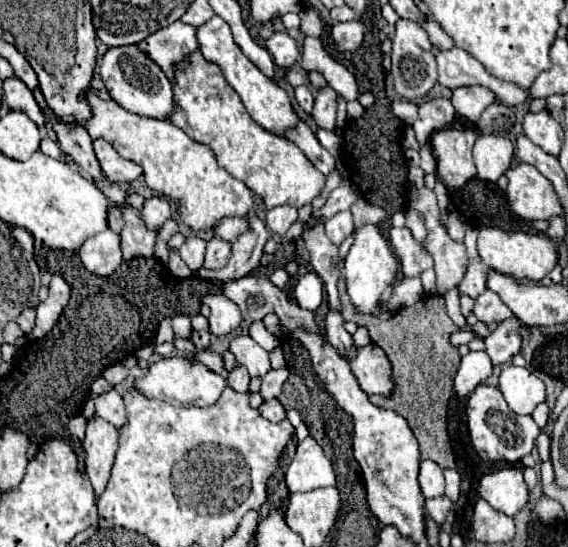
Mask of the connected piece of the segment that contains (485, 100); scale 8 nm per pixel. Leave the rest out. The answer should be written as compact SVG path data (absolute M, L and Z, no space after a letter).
M464 86L452 92L452 106L456 114L476 122L484 108L496 102L496 94L484 86Z

